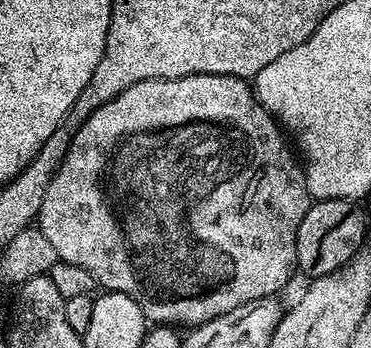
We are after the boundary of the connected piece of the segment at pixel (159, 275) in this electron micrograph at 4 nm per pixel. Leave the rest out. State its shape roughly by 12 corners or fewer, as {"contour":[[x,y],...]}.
{"contour":[[142,80],[37,217],[155,324],[295,274],[307,176],[250,83]]}

